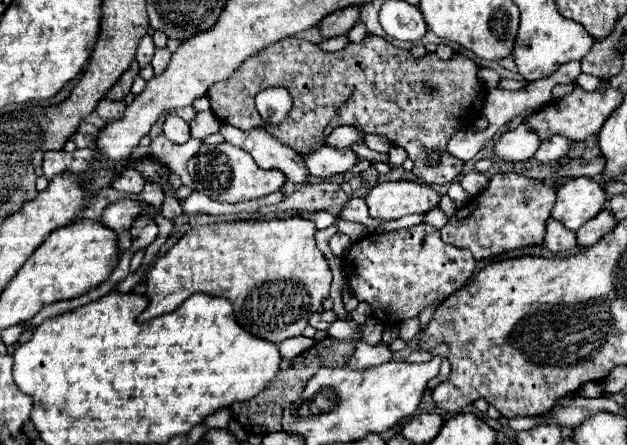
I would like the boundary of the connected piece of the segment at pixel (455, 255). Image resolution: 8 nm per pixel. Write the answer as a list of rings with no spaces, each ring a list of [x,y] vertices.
[[[429,224],[383,234],[367,234],[351,244],[343,266],[357,300],[371,304],[375,318],[381,322],[387,322],[387,318],[391,322],[403,322],[405,318],[417,316],[429,304],[459,290],[475,272],[471,252],[445,244],[439,230]]]

